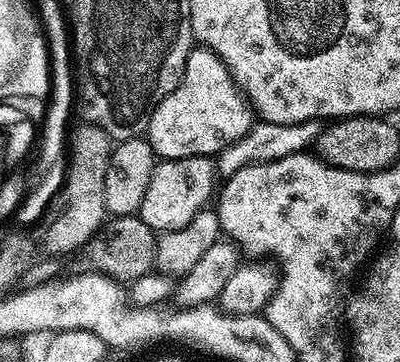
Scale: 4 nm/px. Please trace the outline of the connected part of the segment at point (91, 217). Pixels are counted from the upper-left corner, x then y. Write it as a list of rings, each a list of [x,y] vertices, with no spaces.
[[[79,123],[79,128],[69,133],[66,178],[58,193],[58,217],[46,228],[46,248],[51,257],[66,258],[69,252],[77,253],[98,229],[106,223],[108,213],[104,206],[104,173],[108,170],[108,158],[112,141],[109,134],[95,124]]]

